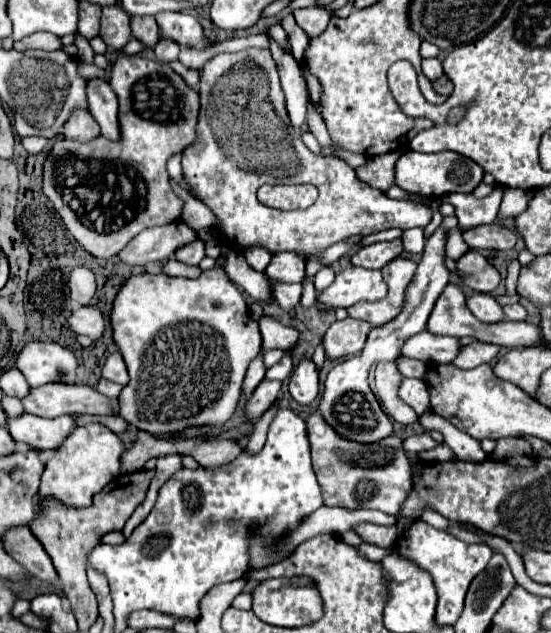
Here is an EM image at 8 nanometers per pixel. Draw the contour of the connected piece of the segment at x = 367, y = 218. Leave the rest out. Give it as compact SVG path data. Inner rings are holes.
M249 48L249 50L243 50L243 52L235 52L235 54L217 54L215 58L211 58L205 66L203 66L203 72L201 72L201 82L199 82L199 96L201 96L201 108L199 108L199 122L197 122L197 138L193 144L189 144L183 152L183 180L185 184L189 184L189 190L205 204L211 208L211 212L215 214L215 218L219 220L215 224L215 230L221 232L223 236L223 242L225 246L229 248L235 248L239 252L245 252L249 248L267 248L271 254L279 254L279 252L295 252L299 254L301 258L309 260L311 256L315 256L319 250L325 250L329 246L333 246L335 242L343 240L343 238L349 238L353 234L373 234L373 232L379 232L379 230L387 230L387 228L401 228L401 230L407 230L407 228L413 228L413 226L421 226L425 228L429 222L431 222L431 208L429 206L421 206L421 204L413 204L413 202L407 202L407 200L393 200L393 198L387 198L381 190L377 188L371 188L369 184L365 184L363 180L359 180L355 176L355 170L345 164L343 160L327 160L327 158L321 158L321 156L315 156L303 142L301 142L301 136L295 134L291 122L289 122L289 116L287 116L287 110L285 110L285 96L283 96L283 90L281 90L281 82L279 82L279 74L277 74L277 68L275 68L275 62L271 58L271 52L269 50L257 50L257 48ZM263 184L313 184L315 188L319 188L319 198L313 206L309 206L307 210L301 210L301 212L281 212L281 210L275 210L275 208L267 208L263 206L259 200L257 200L257 190L263 186Z

